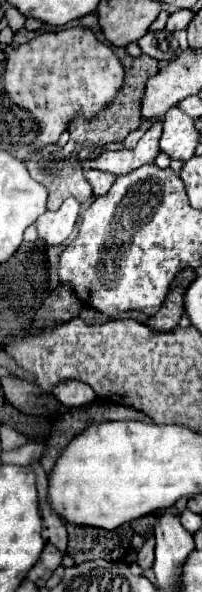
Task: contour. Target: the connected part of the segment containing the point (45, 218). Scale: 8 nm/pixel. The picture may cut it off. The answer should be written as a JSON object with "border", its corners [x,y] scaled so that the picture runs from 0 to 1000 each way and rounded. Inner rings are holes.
{"border":[[[376,334],[317,338],[317,345],[277,358],[228,358],[178,372],[178,385],[198,402],[228,412],[307,412],[347,402],[406,345]]]}

